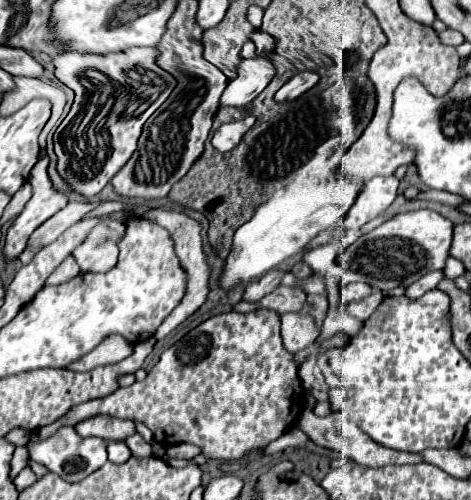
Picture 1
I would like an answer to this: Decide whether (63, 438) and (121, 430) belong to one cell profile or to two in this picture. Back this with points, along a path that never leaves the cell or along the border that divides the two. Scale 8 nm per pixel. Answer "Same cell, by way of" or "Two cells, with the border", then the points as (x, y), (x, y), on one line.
Two cells, with the border (75, 428), (75, 430), (78, 432), (78, 435), (81, 435), (82, 437), (99, 437), (100, 439), (105, 439), (107, 442)

